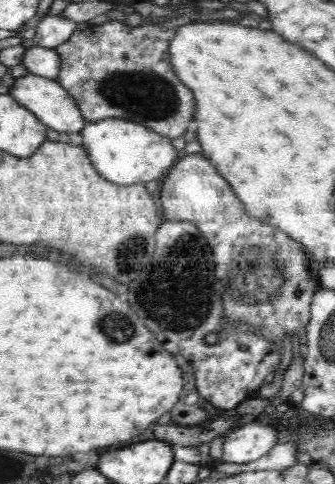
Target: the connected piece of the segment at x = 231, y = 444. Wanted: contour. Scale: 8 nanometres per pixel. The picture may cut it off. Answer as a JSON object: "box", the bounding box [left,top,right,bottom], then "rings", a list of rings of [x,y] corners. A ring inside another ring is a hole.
{"box":[222,423,276,464],"rings":[[[261,423],[241,425],[223,436],[222,460],[237,464],[251,462],[265,456],[276,443],[276,432],[271,427]]]}

